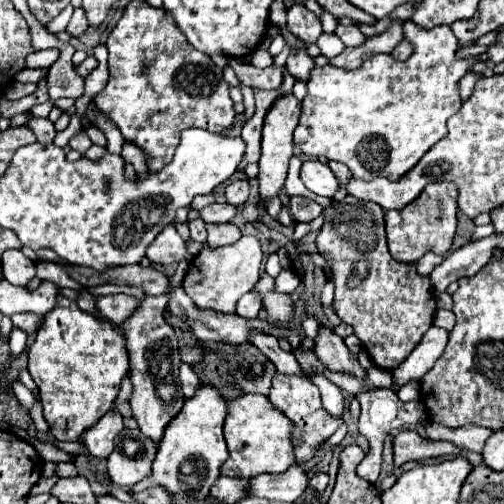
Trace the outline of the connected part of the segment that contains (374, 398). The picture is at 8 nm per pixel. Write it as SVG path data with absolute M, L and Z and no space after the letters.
M365 389L361 393L355 395L355 399L361 403L361 415L359 415L359 433L367 437L369 441L369 453L365 455L365 459L359 463L357 467L357 475L363 477L365 481L375 483L379 479L379 471L381 471L381 449L383 449L383 441L385 437L395 429L395 427L403 427L403 425L415 425L417 421L427 417L427 409L423 409L421 401L399 401L399 397L391 391L391 389Z

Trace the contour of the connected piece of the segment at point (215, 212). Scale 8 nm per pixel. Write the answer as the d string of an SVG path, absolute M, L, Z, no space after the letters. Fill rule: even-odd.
M213 203L213 205L205 207L205 209L201 209L199 213L201 213L201 219L205 223L229 223L237 213L237 205Z

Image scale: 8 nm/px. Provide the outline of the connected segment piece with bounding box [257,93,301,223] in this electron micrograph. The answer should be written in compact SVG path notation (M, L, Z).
M293 93L277 97L265 115L261 159L259 159L259 205L257 205L259 223L263 221L263 215L267 213L267 201L277 197L279 191L283 189L287 169L289 169L289 159L293 157L293 131L299 123L299 117L301 117L301 101Z

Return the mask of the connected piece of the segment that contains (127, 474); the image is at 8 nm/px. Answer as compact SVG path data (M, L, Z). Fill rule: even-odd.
M123 431L115 437L115 449L107 457L107 471L115 485L133 487L151 475L151 465L157 455L157 443L141 433Z

